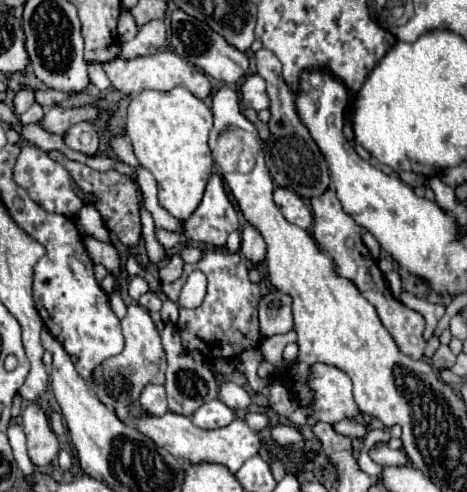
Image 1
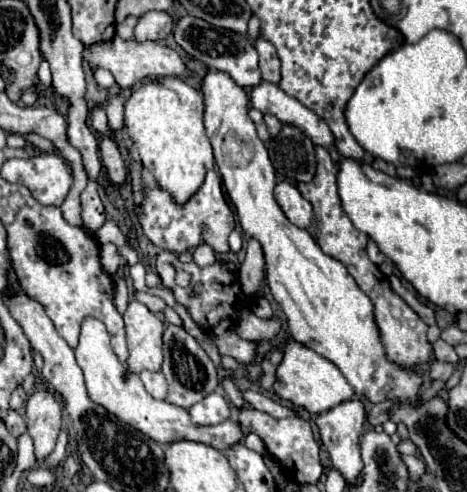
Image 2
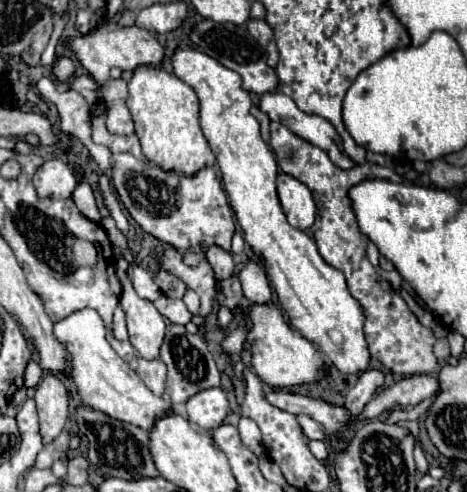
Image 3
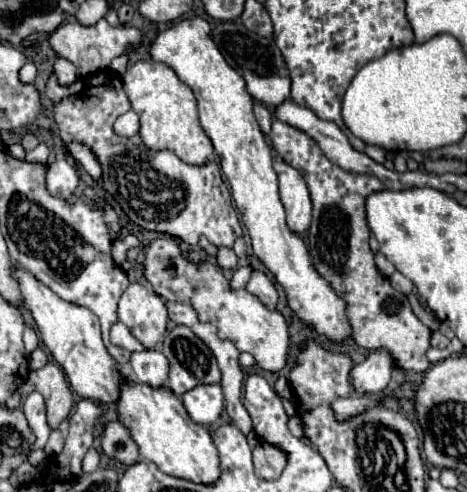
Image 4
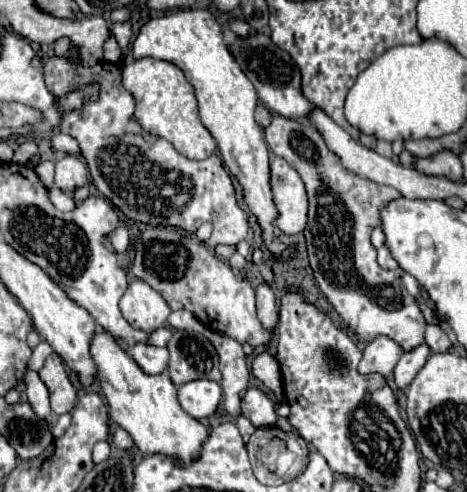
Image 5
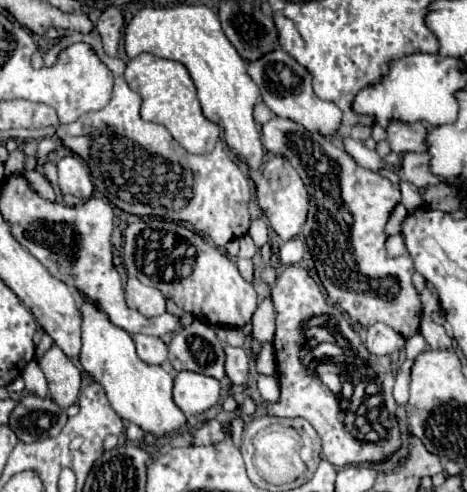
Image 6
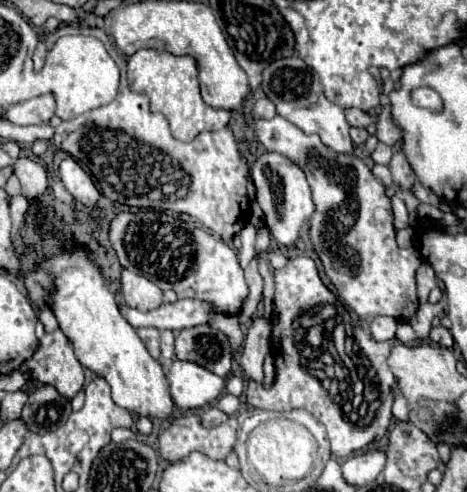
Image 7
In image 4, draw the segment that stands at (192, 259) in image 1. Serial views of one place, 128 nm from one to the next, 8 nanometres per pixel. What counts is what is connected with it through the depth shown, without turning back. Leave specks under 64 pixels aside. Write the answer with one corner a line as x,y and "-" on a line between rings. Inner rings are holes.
220,248
220,252
218,252
218,266
222,270
234,270
238,266
238,256
234,254
232,248

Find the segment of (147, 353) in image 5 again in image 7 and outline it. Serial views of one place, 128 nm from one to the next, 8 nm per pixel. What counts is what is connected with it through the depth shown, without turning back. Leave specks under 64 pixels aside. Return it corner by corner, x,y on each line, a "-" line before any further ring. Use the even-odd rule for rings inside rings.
138,328
136,332
142,338
142,342
146,344
152,358
158,360
160,358
160,330
158,328

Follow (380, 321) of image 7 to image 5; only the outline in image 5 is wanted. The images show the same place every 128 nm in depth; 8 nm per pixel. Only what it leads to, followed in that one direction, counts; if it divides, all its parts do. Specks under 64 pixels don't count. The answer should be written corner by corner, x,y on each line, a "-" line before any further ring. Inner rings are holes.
376,336
376,340
368,342
368,346
364,348
364,358
362,358
358,370
362,374
380,372
382,376
388,376
394,370
402,352
404,350
400,348
400,344
396,344
392,338

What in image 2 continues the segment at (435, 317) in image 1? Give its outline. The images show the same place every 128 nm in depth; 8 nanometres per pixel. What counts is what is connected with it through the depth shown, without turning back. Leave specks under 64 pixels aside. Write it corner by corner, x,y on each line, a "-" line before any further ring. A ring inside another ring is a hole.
390,276
390,284
392,284
392,290
428,324
428,326
432,326
432,324
436,324
436,320
434,320
434,310
430,308
430,306
426,306
426,304
422,304
412,292
408,292
404,286
402,286
402,282
398,280
398,276

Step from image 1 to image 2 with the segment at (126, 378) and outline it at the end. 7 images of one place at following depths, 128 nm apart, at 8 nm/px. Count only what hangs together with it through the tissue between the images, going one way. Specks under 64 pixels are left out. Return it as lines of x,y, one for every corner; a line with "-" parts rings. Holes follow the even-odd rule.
132,300
128,310
124,312
126,324
126,338
130,348
128,370
142,372
142,370
160,370
162,366
162,320
150,312
142,302

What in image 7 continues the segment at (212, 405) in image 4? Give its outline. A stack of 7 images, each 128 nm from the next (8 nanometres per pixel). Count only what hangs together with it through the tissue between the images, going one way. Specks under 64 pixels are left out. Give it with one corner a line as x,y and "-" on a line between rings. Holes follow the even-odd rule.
174,360
166,378
170,396
180,410
196,410
210,404
220,396
226,384
222,376
188,360

